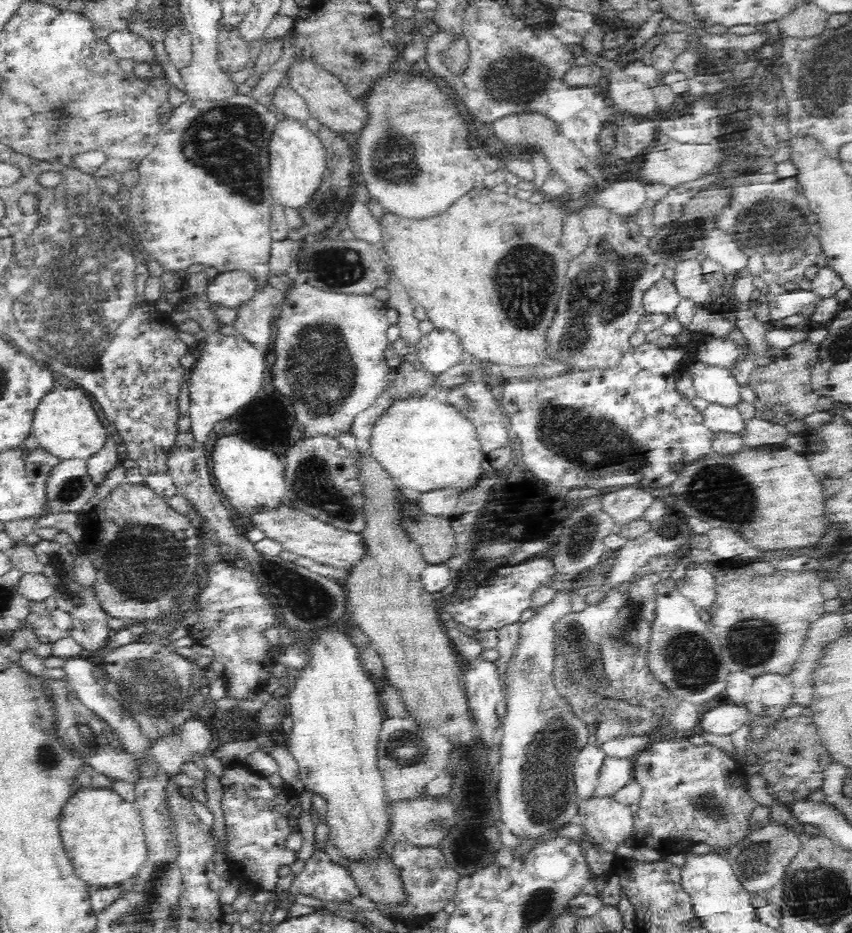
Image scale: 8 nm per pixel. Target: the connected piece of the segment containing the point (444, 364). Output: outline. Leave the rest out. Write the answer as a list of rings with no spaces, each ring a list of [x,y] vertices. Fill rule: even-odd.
[[[434,330],[420,340],[414,359],[421,364],[424,372],[437,377],[456,366],[463,355],[464,348],[454,333]]]

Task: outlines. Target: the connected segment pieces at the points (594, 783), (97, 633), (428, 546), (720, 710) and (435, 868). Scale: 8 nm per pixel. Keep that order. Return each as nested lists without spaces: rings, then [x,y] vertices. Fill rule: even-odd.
[[[587,744],[578,752],[572,775],[579,795],[579,801],[594,795],[599,784],[599,773],[606,759],[600,746]]]
[[[41,539],[35,545],[35,554],[38,561],[45,566],[43,573],[53,585],[52,595],[56,599],[57,608],[69,612],[72,617],[72,628],[69,630],[68,636],[90,655],[98,652],[100,648],[104,648],[114,633],[108,626],[110,616],[102,609],[101,602],[96,597],[98,592],[94,590],[94,587],[82,585],[80,581],[76,581],[76,576],[74,576],[75,554],[64,546],[47,539]]]
[[[404,497],[404,516],[402,525],[408,531],[410,539],[422,548],[424,559],[430,565],[442,564],[454,557],[456,538],[451,531],[448,518],[426,516],[417,505],[417,501]]]
[[[722,704],[701,715],[700,726],[712,734],[732,734],[750,720],[750,709],[746,705]]]
[[[396,842],[392,851],[392,862],[402,876],[405,890],[409,895],[409,900],[402,906],[384,906],[377,904],[378,910],[385,914],[395,914],[398,916],[424,916],[424,914],[434,915],[455,898],[461,874],[452,868],[442,851],[438,848],[416,848],[410,843]]]

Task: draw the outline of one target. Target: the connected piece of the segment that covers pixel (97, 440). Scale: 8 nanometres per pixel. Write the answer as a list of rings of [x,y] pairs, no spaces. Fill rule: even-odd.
[[[57,383],[54,384],[52,392],[46,394],[38,408],[37,416],[32,423],[32,432],[39,446],[47,454],[60,461],[83,460],[86,463],[100,450],[104,450],[109,434],[100,422],[90,398],[81,388],[66,388]]]

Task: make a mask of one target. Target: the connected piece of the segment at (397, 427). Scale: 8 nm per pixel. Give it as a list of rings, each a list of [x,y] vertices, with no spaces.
[[[425,394],[409,400],[398,400],[376,422],[368,442],[374,459],[384,466],[401,488],[410,488],[421,494],[453,490],[459,495],[466,490],[478,488],[482,480],[482,460],[485,453],[481,450],[474,425],[449,403],[444,402],[443,398]]]

